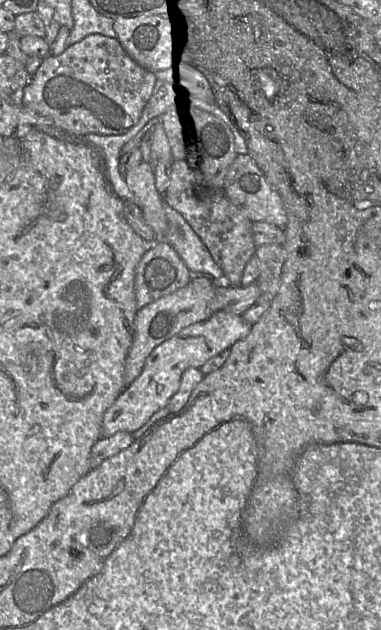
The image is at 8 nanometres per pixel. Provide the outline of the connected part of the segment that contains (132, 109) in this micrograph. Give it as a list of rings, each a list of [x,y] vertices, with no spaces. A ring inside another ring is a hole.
[[[91,34],[67,47],[58,56],[49,54],[30,81],[18,95],[24,108],[51,119],[69,134],[84,137],[89,134],[118,136],[132,128],[152,96],[156,75],[135,62],[123,49],[117,38]]]

